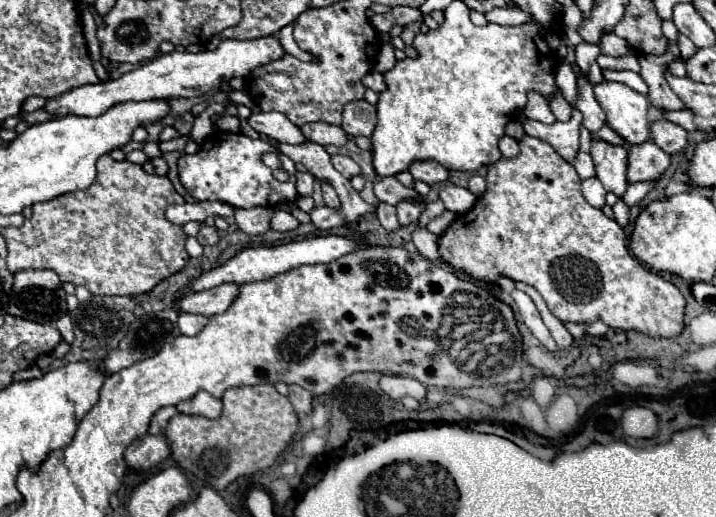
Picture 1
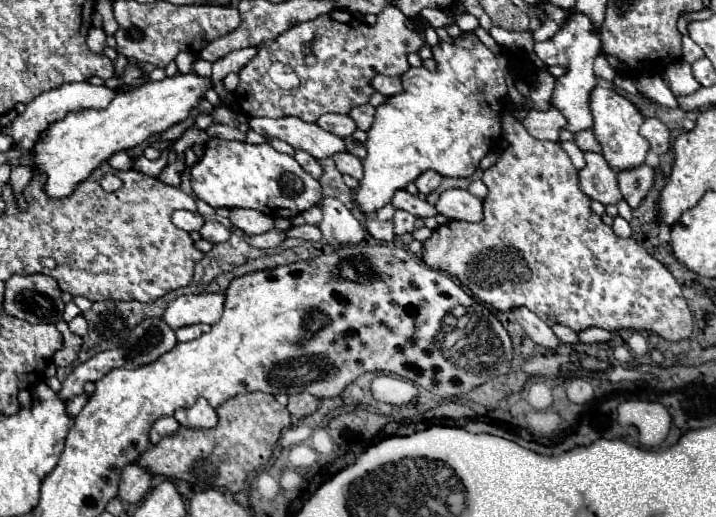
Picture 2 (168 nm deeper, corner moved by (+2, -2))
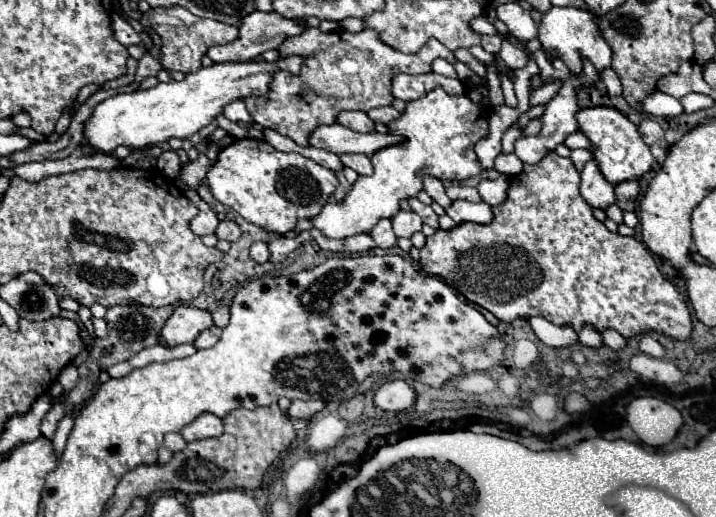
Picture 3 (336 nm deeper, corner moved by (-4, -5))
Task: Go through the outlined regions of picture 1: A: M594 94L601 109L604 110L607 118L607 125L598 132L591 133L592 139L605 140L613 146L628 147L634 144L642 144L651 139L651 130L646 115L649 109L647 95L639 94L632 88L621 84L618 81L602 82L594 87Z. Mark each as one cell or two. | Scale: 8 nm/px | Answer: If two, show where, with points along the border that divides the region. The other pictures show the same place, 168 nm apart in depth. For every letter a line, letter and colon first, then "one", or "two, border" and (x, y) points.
A: two, border (607, 124), (618, 134), (628, 145)

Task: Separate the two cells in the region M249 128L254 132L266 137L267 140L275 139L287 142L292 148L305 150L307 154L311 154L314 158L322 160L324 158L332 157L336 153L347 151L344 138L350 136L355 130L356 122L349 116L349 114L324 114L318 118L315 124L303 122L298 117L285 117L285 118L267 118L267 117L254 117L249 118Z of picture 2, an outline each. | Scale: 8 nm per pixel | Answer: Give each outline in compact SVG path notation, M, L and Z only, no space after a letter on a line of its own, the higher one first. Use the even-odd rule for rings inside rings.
M324 114L315 124L339 138L346 138L357 129L356 122L349 114Z
M298 117L249 119L247 122L249 128L266 137L267 140L272 138L283 140L294 149L305 150L318 161L347 151L344 138L323 130L318 124L303 122Z

